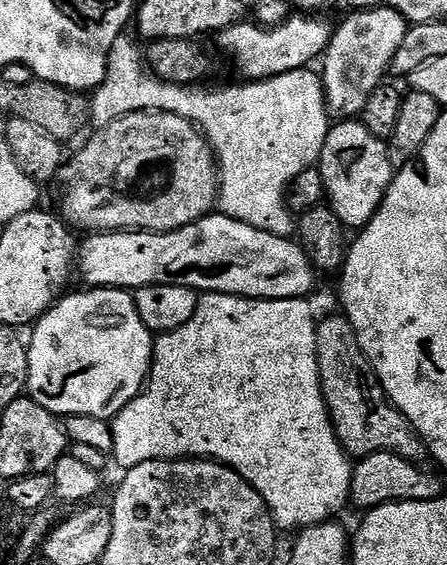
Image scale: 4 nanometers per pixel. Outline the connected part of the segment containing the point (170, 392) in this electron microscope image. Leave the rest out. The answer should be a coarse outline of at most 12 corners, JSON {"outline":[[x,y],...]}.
{"outline":[[205,293],[154,341],[113,463],[209,458],[279,529],[352,460],[309,299]]}

